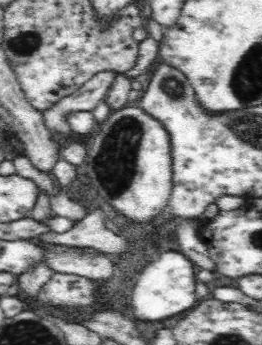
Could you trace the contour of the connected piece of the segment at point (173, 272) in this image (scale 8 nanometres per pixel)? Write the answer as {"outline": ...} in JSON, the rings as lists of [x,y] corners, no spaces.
{"outline":[[[173,249],[162,253],[158,259],[148,262],[136,278],[128,304],[134,320],[148,321],[148,323],[164,321],[196,305],[195,284],[198,280],[194,273],[194,264],[182,253]]]}

